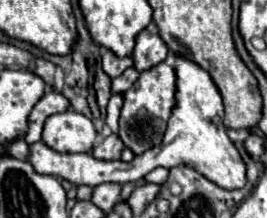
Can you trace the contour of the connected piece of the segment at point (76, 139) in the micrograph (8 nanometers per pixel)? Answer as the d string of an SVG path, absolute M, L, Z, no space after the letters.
M74 110L52 114L42 130L42 142L56 152L88 152L94 140L92 120Z

